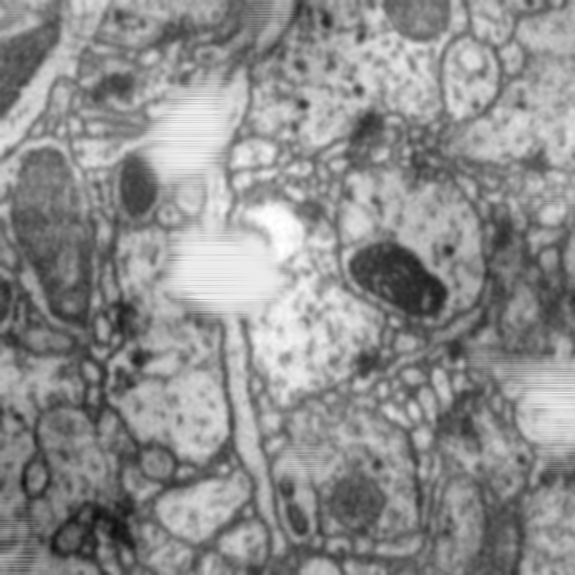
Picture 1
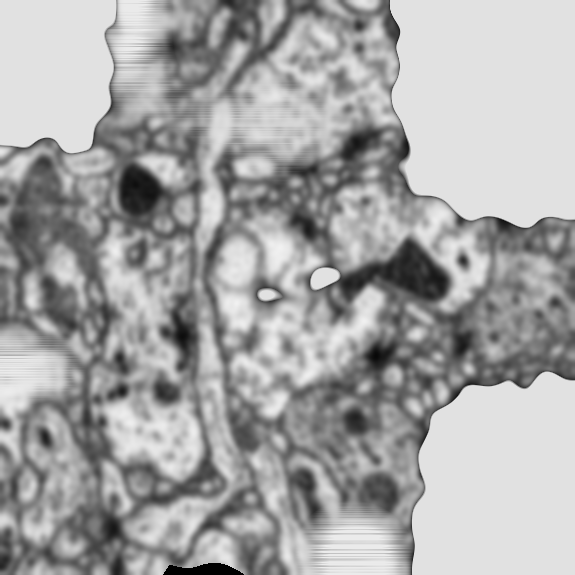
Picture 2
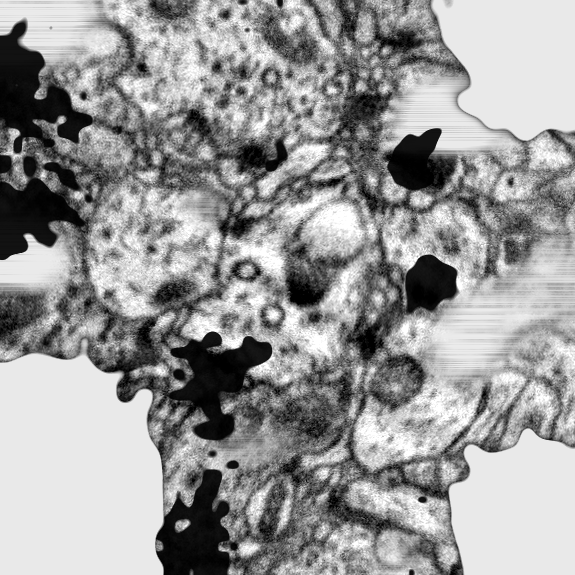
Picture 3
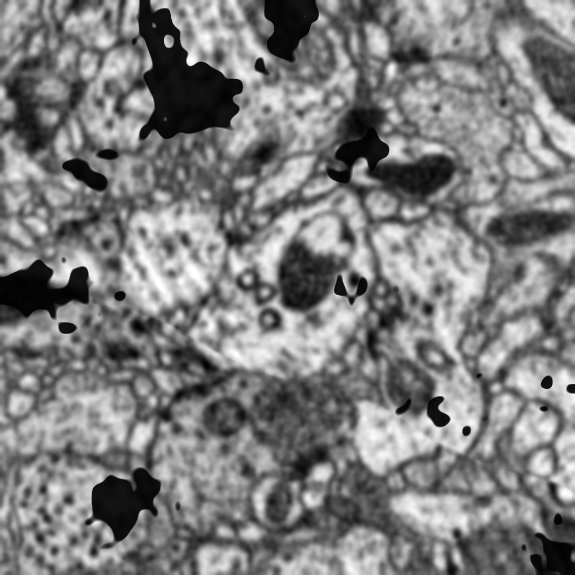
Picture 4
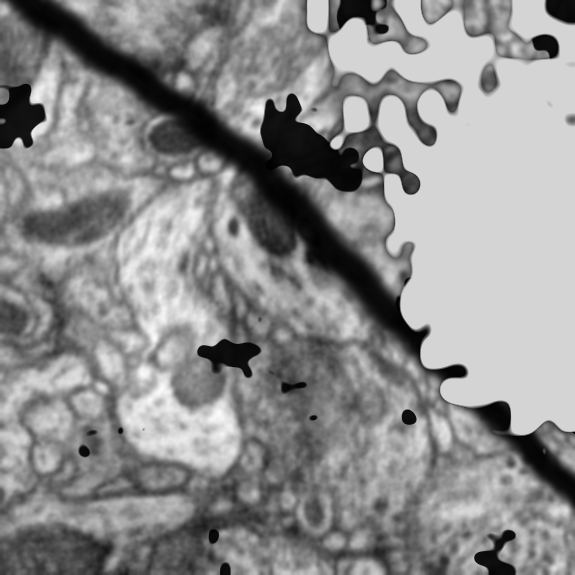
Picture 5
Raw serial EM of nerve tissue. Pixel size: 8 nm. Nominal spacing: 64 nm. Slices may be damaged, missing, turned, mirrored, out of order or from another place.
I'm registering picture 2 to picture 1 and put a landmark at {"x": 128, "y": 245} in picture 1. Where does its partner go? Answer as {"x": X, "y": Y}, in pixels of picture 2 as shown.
{"x": 122, "y": 251}

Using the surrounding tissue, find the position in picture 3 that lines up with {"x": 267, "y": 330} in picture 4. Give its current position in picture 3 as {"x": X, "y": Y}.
{"x": 268, "y": 325}

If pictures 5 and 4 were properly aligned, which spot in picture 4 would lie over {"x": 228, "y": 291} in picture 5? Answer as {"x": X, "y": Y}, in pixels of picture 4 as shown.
{"x": 368, "y": 324}

